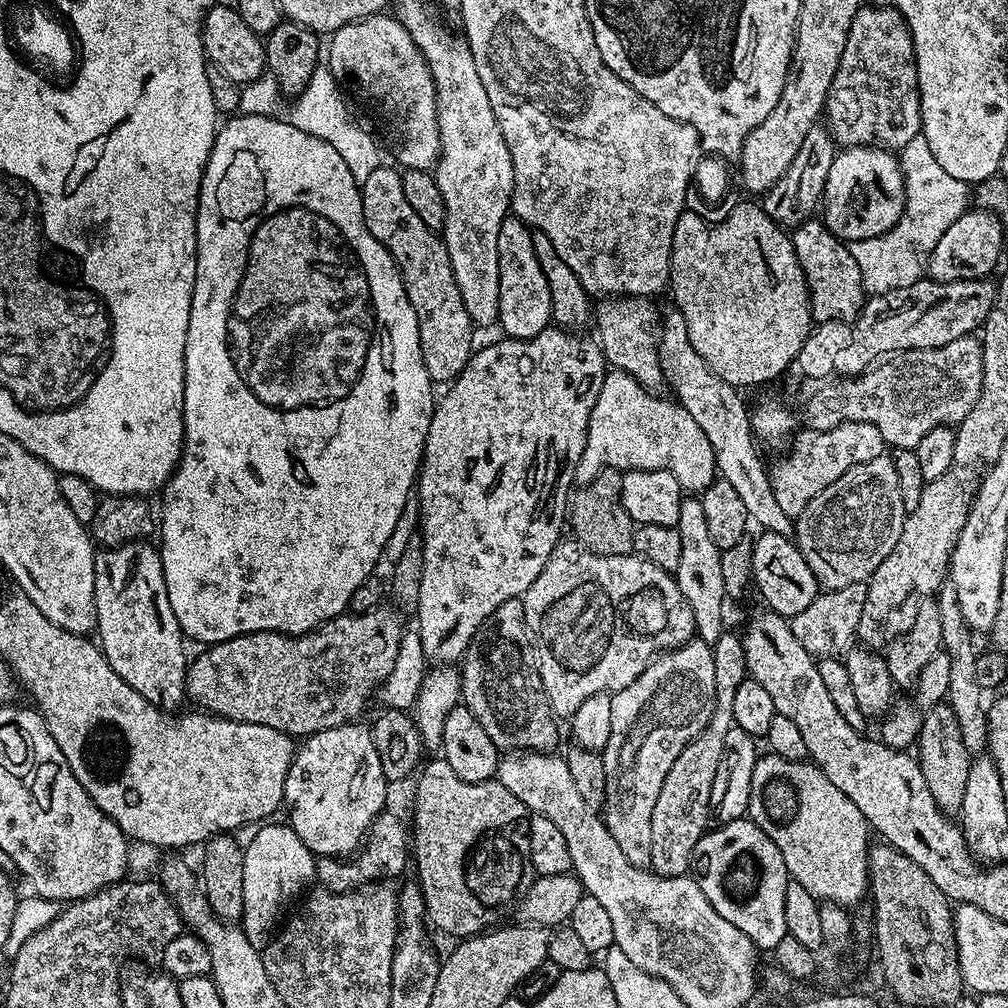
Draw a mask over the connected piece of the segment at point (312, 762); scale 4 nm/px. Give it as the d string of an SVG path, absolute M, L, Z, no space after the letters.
M353 722L315 732L297 747L290 770L286 774L284 804L286 812L288 808L287 823L294 830L294 834L302 838L313 856L351 857L367 836L368 827L372 825L374 818L385 811L388 784L390 780L382 774L382 761L378 759L371 727L364 725L363 728L360 722Z

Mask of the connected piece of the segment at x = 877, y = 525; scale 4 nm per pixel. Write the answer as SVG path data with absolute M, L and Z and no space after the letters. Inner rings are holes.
M885 454L878 458L870 458L870 462L850 466L850 470L846 470L846 474L842 474L842 478L838 478L838 482L830 482L830 486L826 486L826 490L822 490L822 494L814 497L806 506L806 510L802 510L802 514L795 517L794 543L799 548L802 558L806 560L806 566L814 574L816 583L821 589L831 590L833 588L845 588L851 584L864 584L874 574L874 570L878 570L878 566L882 566L882 558L886 558L890 554L890 550L894 550L898 537L902 535L905 515L902 504L902 490L898 486L898 470L894 470L891 455Z

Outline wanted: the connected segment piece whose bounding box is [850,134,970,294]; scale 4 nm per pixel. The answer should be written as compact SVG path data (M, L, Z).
M923 134L910 138L910 142L899 149L898 159L904 175L904 215L889 232L883 232L878 237L880 260L872 256L868 249L871 247L866 246L865 241L853 240L850 244L858 270L862 270L865 293L868 294L897 292L918 282L925 275L934 246L938 246L942 234L954 226L956 219L970 204L969 185L958 178L950 178L950 174L938 166L934 154L930 154L930 142L926 142Z

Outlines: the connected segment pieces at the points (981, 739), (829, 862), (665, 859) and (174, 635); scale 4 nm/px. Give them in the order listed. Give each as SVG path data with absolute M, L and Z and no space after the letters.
M951 582L941 584L940 591L934 597L938 606L938 615L942 618L943 651L950 658L950 686L946 702L958 718L958 730L962 730L962 742L966 742L969 754L980 754L988 746L988 710L986 707L986 690L978 682L978 651L972 641L974 630L962 618L962 606L958 606L958 590Z
M775 754L761 755L754 766L754 778L750 778L750 802L747 819L753 820L778 846L782 862L786 862L789 877L797 880L810 894L821 902L849 906L865 899L868 883L868 849L870 829L862 810L822 774L822 770L804 760L787 760Z
M725 630L718 638L718 642L712 645L714 654L714 710L710 714L710 722L700 731L695 738L687 744L674 758L674 766L670 766L670 774L666 774L666 782L662 782L662 790L658 790L658 802L654 802L654 814L650 814L650 862L651 871L657 876L683 876L691 869L692 851L694 846L709 831L708 816L713 815L714 805L710 802L710 789L714 787L714 774L718 774L718 762L722 762L722 750L726 742L726 734L730 734L733 728L734 718L734 693L738 686L748 676L748 667L744 657L744 642L739 635L732 630Z
M147 539L131 540L116 548L104 548L97 555L94 566L96 632L104 656L126 686L138 690L155 708L176 710L186 700L184 679L190 660L187 655L184 657L186 637L178 626L178 618L174 618L174 610L170 610L157 545L148 543Z

